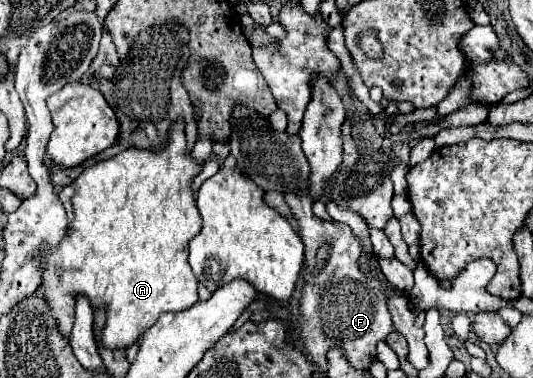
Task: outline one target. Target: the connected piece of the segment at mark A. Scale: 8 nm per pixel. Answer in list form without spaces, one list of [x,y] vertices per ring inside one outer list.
[[[176,121],[166,149],[158,153],[126,149],[112,159],[84,169],[58,193],[68,213],[68,229],[64,241],[46,255],[46,277],[42,277],[40,293],[64,339],[72,333],[74,301],[78,293],[88,297],[94,309],[104,309],[106,321],[102,327],[94,329],[94,337],[102,347],[112,351],[134,345],[162,313],[178,313],[198,301],[198,283],[188,265],[188,241],[200,231],[200,213],[190,191],[190,181],[202,167],[192,157],[186,157],[184,151],[184,125],[182,121]]]

